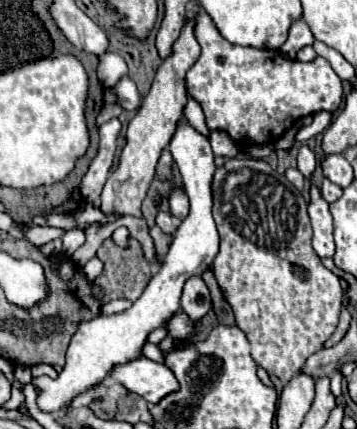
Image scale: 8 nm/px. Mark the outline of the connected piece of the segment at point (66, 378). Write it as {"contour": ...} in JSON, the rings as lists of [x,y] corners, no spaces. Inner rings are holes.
{"contour":[[[181,121],[177,125],[177,131],[169,143],[169,151],[179,165],[179,171],[183,175],[183,187],[191,201],[189,215],[181,221],[169,253],[161,259],[161,265],[155,273],[155,277],[145,287],[143,295],[131,305],[131,309],[123,313],[113,315],[99,315],[91,321],[85,321],[79,325],[77,333],[69,343],[67,349],[67,361],[63,365],[63,371],[51,379],[51,377],[33,377],[31,385],[39,391],[37,393],[37,407],[45,413],[57,413],[73,403],[75,397],[95,389],[109,373],[111,367],[135,361],[143,357],[143,345],[147,343],[147,337],[153,329],[165,327],[171,319],[171,315],[181,311],[181,293],[183,285],[191,277],[201,277],[211,265],[219,251],[219,233],[213,221],[213,195],[211,195],[211,179],[215,175],[215,155],[211,151],[209,141],[197,133],[187,121]]]}

